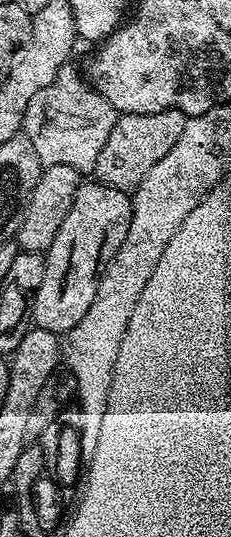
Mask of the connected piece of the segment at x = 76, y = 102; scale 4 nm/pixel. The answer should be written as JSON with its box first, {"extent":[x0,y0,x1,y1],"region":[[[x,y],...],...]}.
{"extent":[22,62,118,173],"region":[[[71,62],[64,63],[62,69],[58,69],[58,77],[54,77],[46,89],[30,97],[22,134],[30,137],[44,167],[70,165],[75,171],[92,173],[96,169],[98,153],[102,153],[102,145],[106,145],[106,137],[110,137],[110,129],[114,129],[118,113],[106,97],[90,86],[81,68],[79,71],[72,66]]]}

